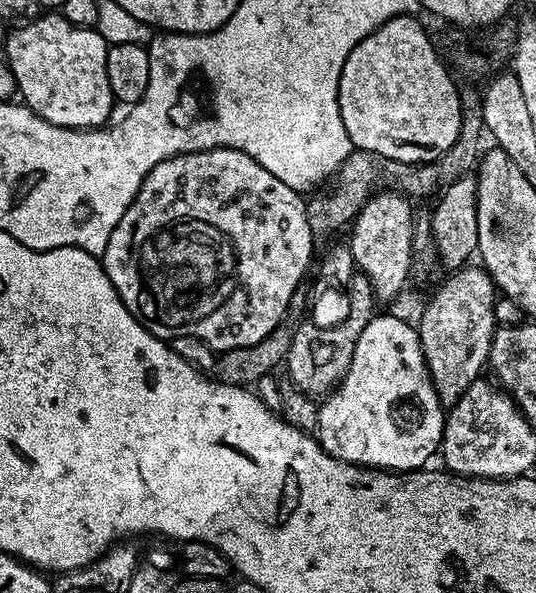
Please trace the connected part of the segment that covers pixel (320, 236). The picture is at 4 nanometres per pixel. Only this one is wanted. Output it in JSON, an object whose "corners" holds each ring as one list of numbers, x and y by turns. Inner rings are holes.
{"corners":[[469,83,462,84,459,87,459,100,461,101,461,129,457,141,440,159,425,163,407,163,393,161,392,158,384,157,381,153,352,148,349,157,342,162,334,174,335,187,306,202,306,221,315,241,321,243,341,227,346,228,352,224,364,204,375,193,378,185,391,186,392,190,410,199,417,199,431,194,434,196,441,188,459,180,463,175,470,174,478,164,481,155,479,143,485,131,483,91]]}

